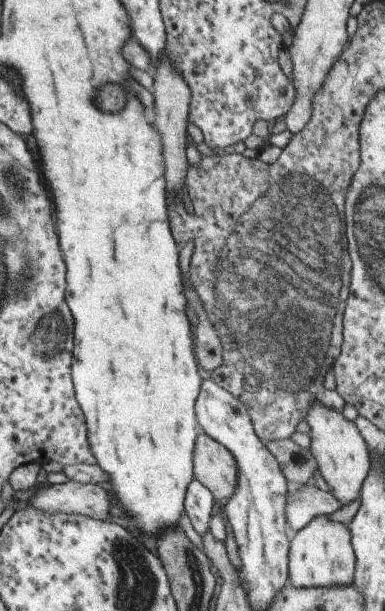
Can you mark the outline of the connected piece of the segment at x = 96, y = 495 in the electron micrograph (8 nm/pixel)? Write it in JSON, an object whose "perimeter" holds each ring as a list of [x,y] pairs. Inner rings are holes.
{"perimeter":[[[70,480],[62,484],[48,485],[47,488],[38,488],[36,495],[28,500],[27,506],[46,512],[77,514],[107,521],[112,498],[105,491],[105,486]]]}

